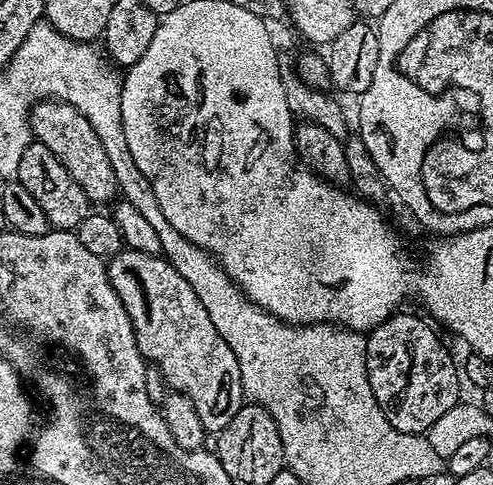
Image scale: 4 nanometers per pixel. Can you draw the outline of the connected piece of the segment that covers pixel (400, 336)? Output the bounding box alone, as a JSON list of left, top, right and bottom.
[365,313,463,435]

